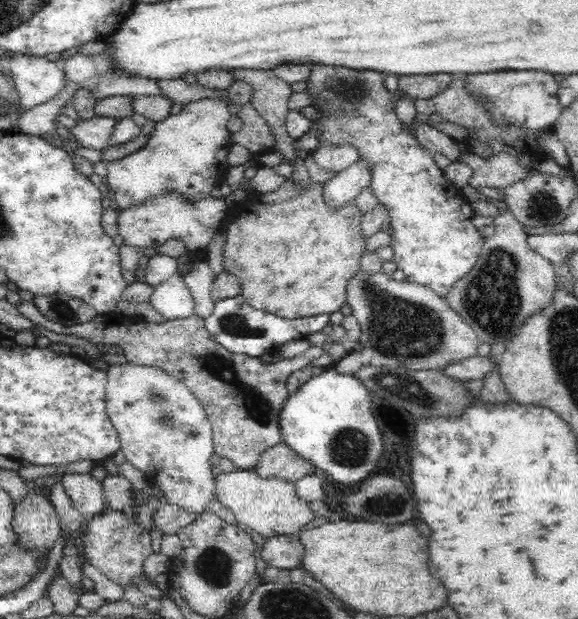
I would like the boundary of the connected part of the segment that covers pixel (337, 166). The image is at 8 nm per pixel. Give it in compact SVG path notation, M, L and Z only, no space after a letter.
M320 143L313 155L316 164L322 170L328 170L338 174L358 161L358 149L350 144Z

